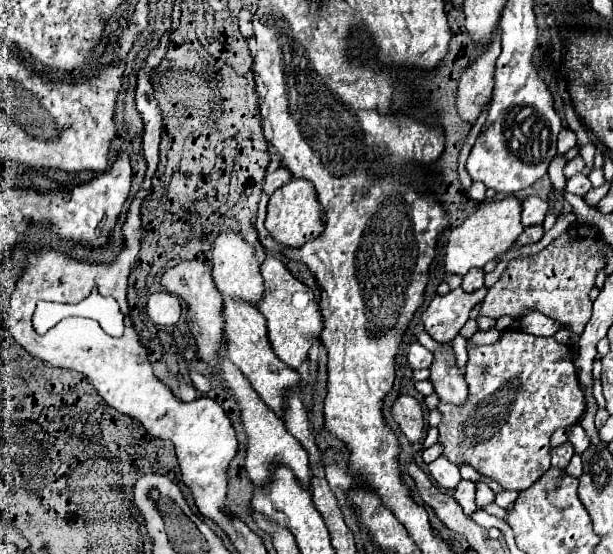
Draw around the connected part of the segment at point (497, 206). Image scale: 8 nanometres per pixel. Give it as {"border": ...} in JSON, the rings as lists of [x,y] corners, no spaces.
{"border":[[[507,196],[503,200],[483,204],[461,226],[451,230],[449,244],[447,244],[447,256],[445,256],[445,270],[465,276],[469,268],[475,268],[475,266],[483,268],[489,260],[507,252],[517,240],[517,236],[523,232],[521,210],[523,206],[517,196]]]}

